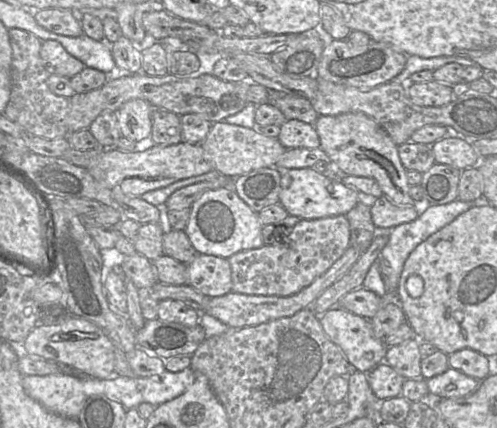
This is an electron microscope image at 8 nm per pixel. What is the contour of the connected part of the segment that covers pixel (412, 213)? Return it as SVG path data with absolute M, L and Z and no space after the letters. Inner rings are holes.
M382 195L373 203L371 216L378 230L389 230L400 224L414 221L419 215L417 207L398 206Z

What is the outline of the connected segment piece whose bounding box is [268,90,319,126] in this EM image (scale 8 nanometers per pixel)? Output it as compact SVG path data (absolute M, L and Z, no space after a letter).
M269 90L268 103L278 108L287 120L297 119L314 126L319 116L311 101L304 97Z

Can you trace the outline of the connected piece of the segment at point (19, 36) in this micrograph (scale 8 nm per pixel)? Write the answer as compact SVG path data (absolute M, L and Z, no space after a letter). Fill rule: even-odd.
M19 28L8 29L9 42L12 48L11 89L4 115L21 125L29 136L45 139L68 137L66 116L69 111L69 98L54 94L46 80L50 75L40 58L42 41L29 31Z

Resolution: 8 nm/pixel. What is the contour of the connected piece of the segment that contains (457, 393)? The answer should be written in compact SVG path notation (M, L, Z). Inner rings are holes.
M451 367L440 375L426 379L431 397L434 399L465 397L474 393L481 381Z

